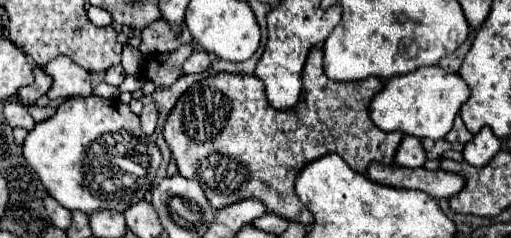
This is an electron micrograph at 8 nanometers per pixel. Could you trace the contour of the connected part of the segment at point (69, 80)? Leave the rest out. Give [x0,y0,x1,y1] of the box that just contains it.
[43,57,91,101]

